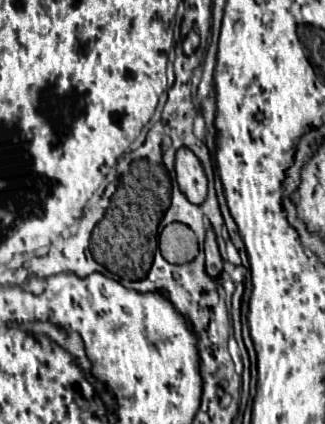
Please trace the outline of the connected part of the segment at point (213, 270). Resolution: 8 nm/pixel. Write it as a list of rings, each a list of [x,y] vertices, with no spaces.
[[[213,230],[207,232],[207,240],[205,240],[205,272],[211,278],[219,278],[223,272],[223,262],[217,250],[217,242],[215,242],[215,234]]]

